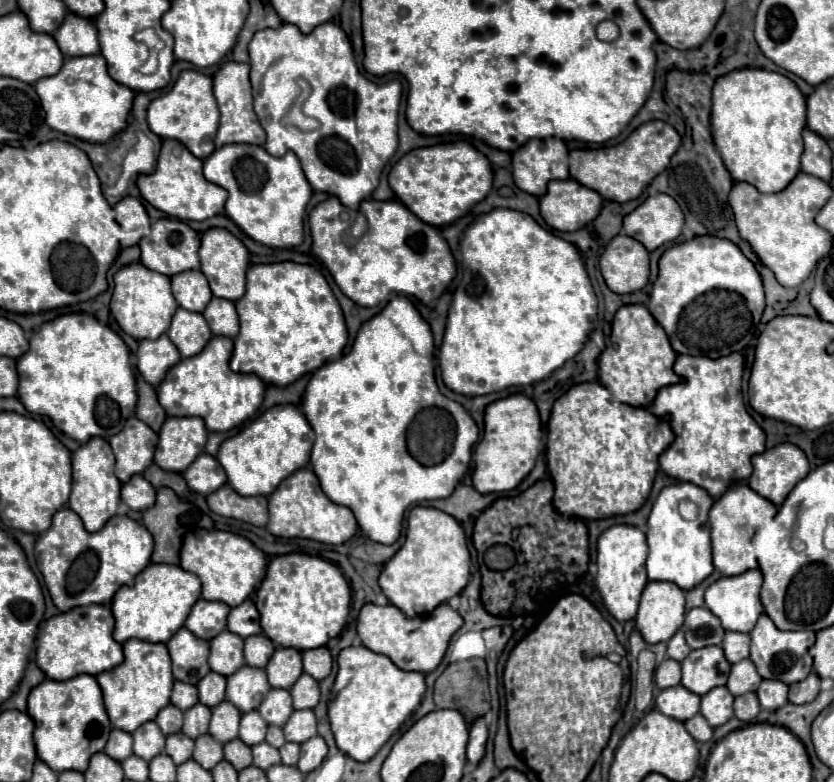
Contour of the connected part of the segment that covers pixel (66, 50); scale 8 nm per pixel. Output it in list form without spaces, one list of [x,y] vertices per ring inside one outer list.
[[[74,13],[66,15],[64,23],[56,29],[54,39],[66,57],[100,53],[94,23]]]

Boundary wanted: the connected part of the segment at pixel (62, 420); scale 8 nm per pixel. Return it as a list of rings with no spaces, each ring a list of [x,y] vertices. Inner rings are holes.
[[[66,313],[40,325],[30,337],[28,353],[16,365],[18,397],[24,407],[50,417],[62,433],[78,443],[92,437],[110,439],[134,413],[138,395],[128,347],[116,331],[88,313]]]

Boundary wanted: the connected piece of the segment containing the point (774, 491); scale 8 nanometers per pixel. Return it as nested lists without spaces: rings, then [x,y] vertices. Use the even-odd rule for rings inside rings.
[[[782,443],[754,455],[752,465],[754,471],[748,485],[774,505],[780,505],[792,487],[810,471],[804,451],[792,443]]]

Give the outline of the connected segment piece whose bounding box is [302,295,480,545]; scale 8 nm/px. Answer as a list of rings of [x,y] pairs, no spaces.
[[[404,295],[392,297],[378,315],[362,323],[348,355],[314,371],[314,377],[306,385],[302,411],[314,429],[310,465],[320,479],[320,487],[324,483],[322,491],[334,503],[352,509],[360,529],[372,541],[386,545],[400,537],[402,517],[410,505],[442,499],[454,491],[462,475],[468,471],[472,447],[480,435],[470,413],[438,391],[430,325]]]

